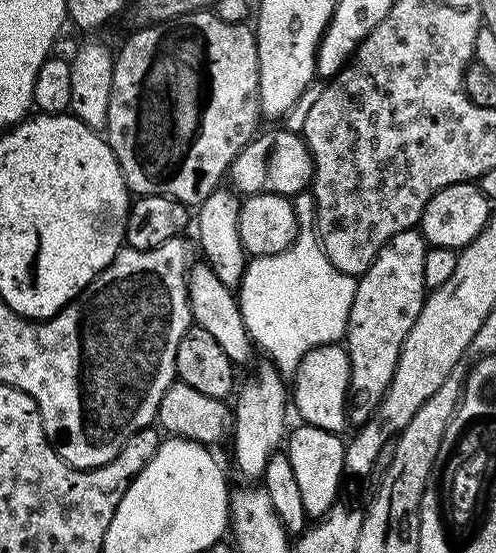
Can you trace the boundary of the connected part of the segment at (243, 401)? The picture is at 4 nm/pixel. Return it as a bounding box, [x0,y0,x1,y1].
[233,360,289,479]

